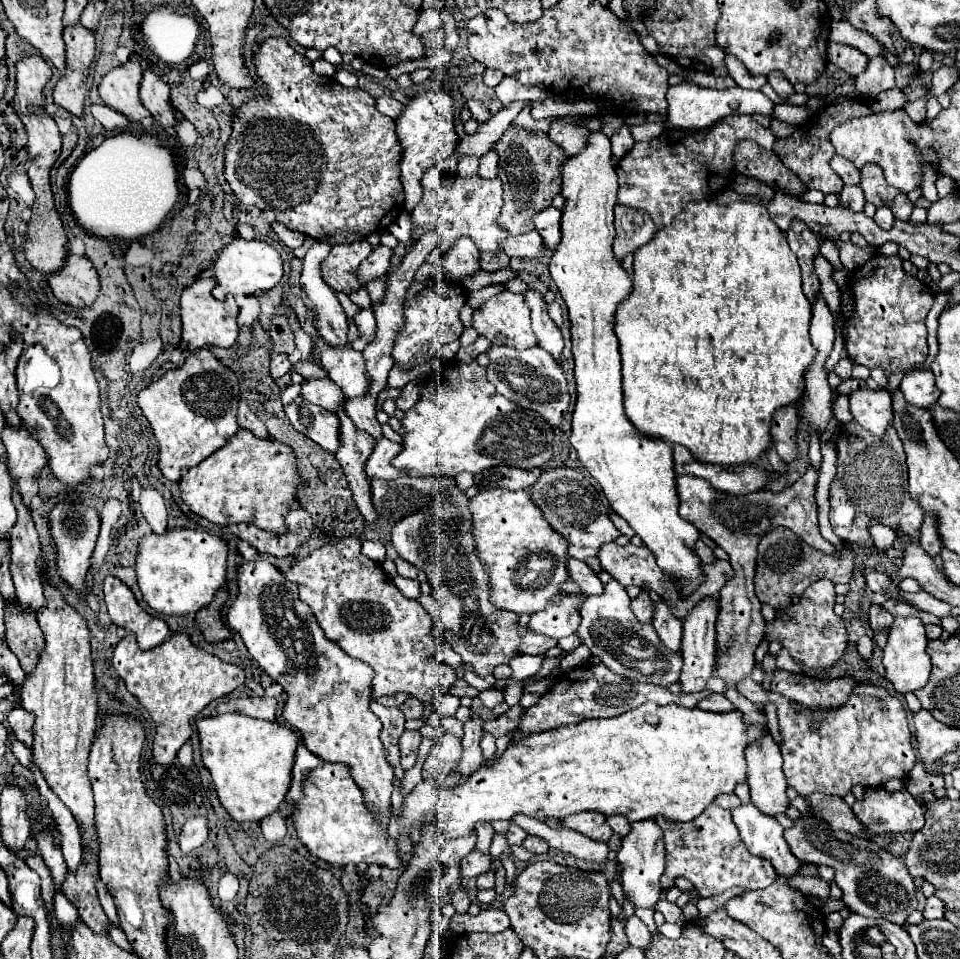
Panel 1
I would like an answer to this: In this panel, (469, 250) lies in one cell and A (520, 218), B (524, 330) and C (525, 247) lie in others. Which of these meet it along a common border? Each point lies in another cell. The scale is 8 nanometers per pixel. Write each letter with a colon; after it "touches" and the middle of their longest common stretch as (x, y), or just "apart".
A: apart
B: apart
C: apart

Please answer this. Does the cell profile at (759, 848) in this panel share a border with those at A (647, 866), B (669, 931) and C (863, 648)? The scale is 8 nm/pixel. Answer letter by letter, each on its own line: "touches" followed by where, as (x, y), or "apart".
A: apart
B: apart
C: apart

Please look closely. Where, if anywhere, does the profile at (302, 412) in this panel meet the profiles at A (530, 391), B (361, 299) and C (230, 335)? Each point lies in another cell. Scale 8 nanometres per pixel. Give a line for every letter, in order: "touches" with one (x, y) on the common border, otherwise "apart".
A: apart
B: apart
C: apart

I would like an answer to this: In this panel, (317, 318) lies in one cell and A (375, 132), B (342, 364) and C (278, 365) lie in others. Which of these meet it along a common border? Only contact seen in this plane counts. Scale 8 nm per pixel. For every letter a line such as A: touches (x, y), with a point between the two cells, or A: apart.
A: touches (322, 242)
B: touches (331, 343)
C: apart

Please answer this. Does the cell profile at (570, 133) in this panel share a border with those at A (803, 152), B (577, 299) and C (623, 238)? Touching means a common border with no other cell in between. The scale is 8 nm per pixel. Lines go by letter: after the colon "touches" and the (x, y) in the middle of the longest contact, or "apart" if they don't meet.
A: apart
B: touches (582, 148)
C: apart

